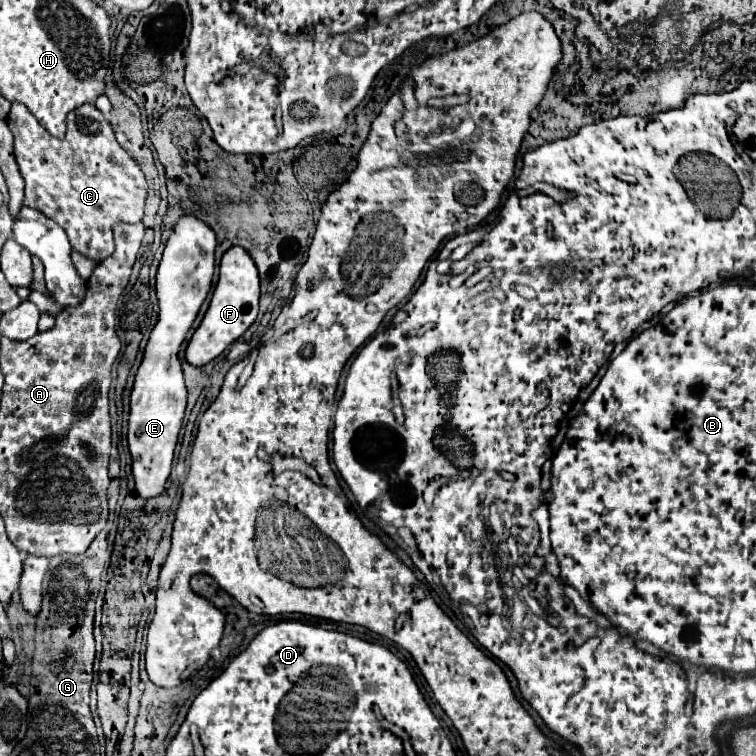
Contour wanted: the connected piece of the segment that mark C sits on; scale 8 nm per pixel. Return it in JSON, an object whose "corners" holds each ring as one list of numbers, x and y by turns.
{"corners":[[13,101,13,103,11,103,11,111,9,111,9,115,7,115,7,125,9,125,11,133,13,133,13,153,15,153,15,161,17,161,17,165,19,165,21,177,25,179,25,205,41,209,41,213,45,213,49,219,53,219,57,225,61,225,61,227,65,229,69,241,71,241,73,251,77,251,77,253,81,253,83,257,87,257,87,259,91,259,91,261,97,261,97,263,103,261,103,259,107,259,107,257,113,253,113,225,119,223,119,221,123,221,123,223,137,223,137,221,141,221,141,217,143,217,143,201,145,201,145,195,147,195,147,181,145,181,145,177,143,177,141,167,139,167,139,165,135,163,135,159,131,159,129,153,117,143,109,121,103,117,103,113,101,113,95,105,87,105,87,103,85,103,85,105,73,109,73,111,67,115,67,135,65,135,63,139,55,139,55,137,51,137,51,135,37,123,35,115,33,115,25,105,21,105,19,101]]}

